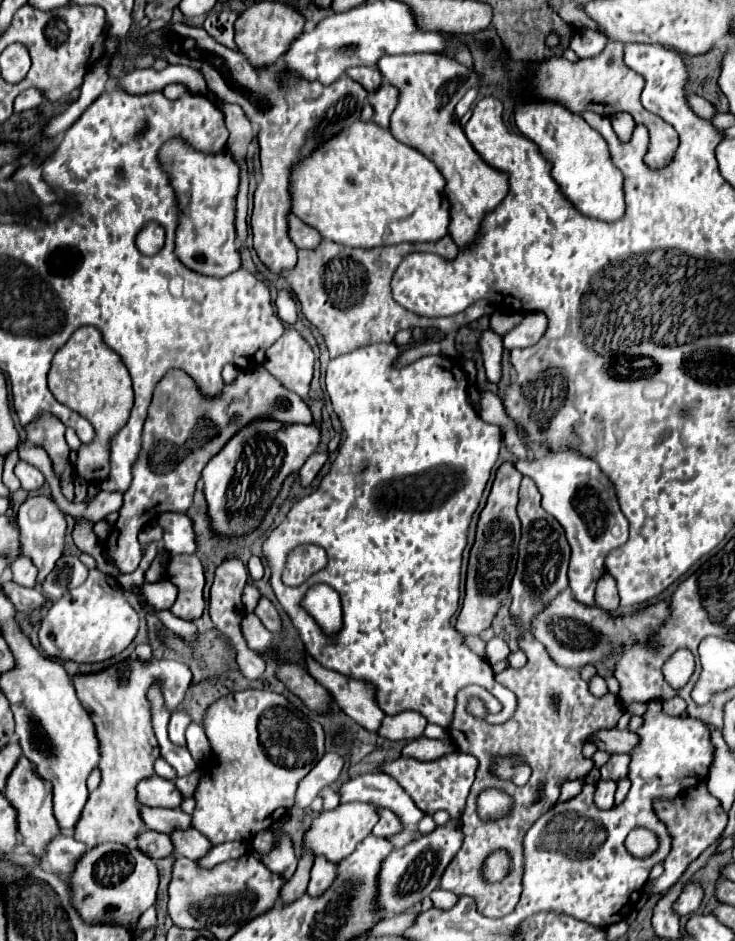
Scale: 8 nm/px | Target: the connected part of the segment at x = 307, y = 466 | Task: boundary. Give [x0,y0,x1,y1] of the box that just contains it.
[300,453,328,485]

